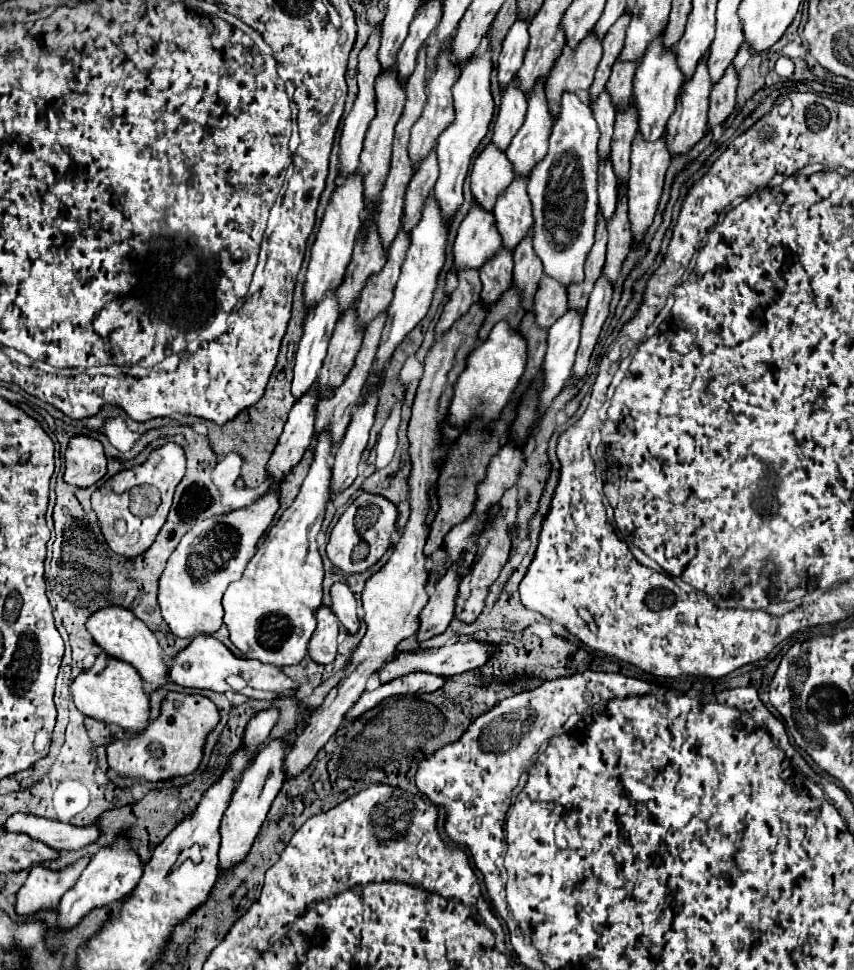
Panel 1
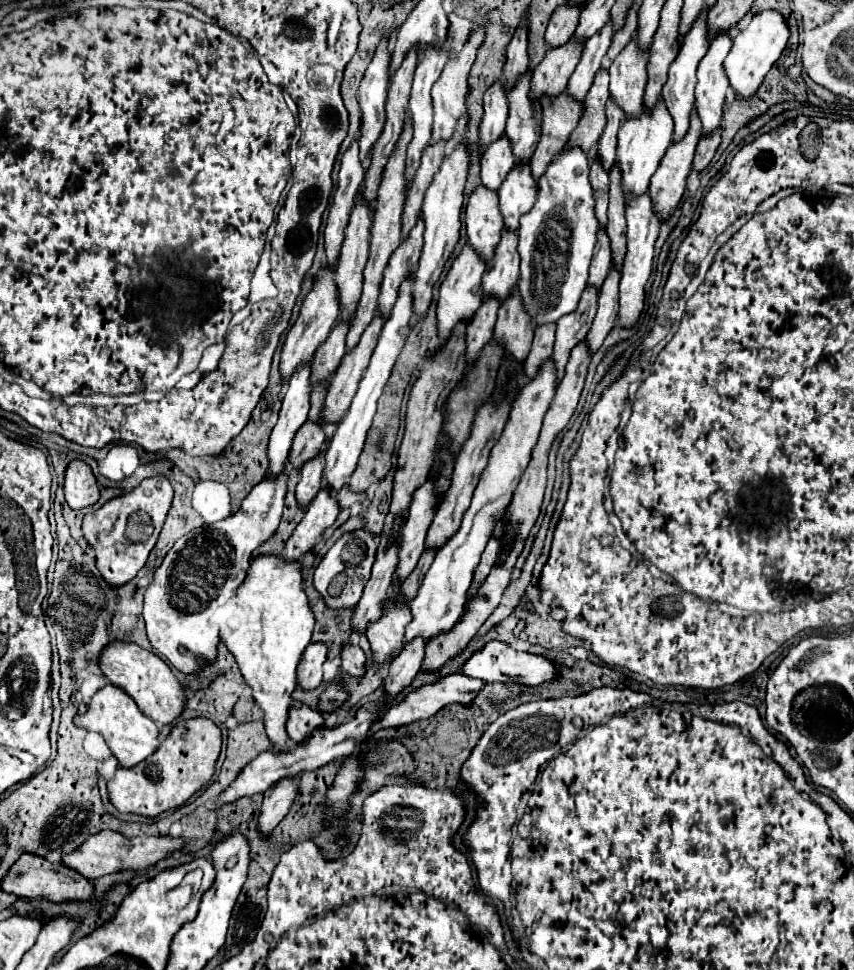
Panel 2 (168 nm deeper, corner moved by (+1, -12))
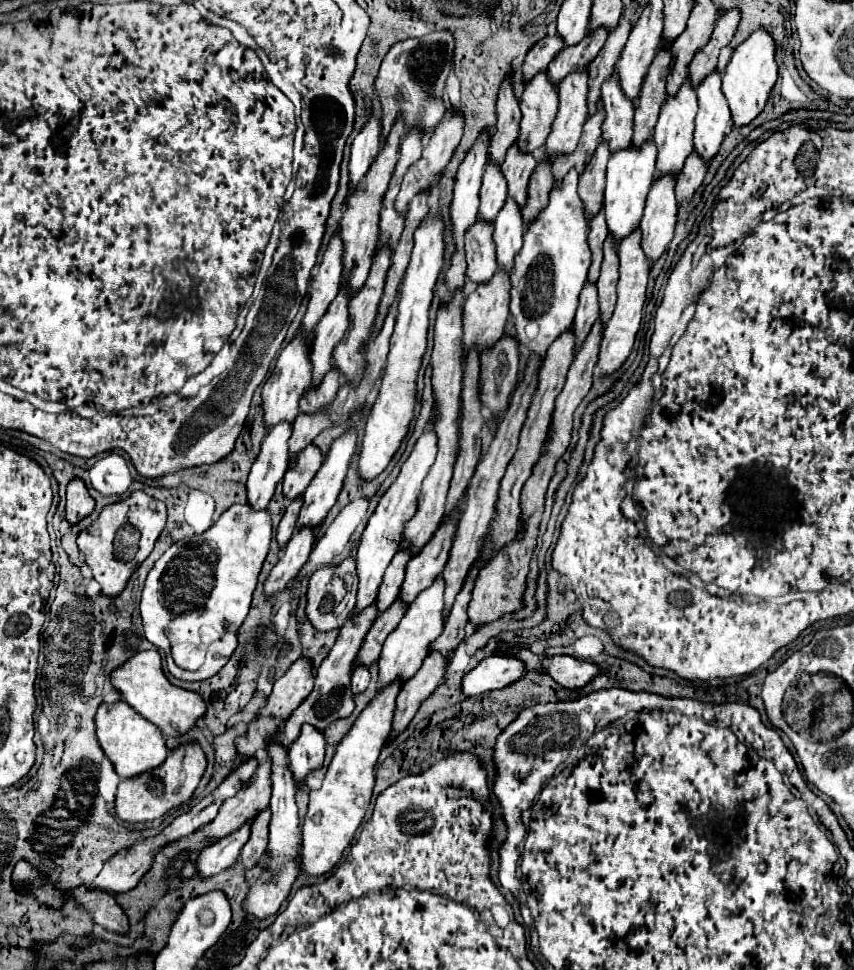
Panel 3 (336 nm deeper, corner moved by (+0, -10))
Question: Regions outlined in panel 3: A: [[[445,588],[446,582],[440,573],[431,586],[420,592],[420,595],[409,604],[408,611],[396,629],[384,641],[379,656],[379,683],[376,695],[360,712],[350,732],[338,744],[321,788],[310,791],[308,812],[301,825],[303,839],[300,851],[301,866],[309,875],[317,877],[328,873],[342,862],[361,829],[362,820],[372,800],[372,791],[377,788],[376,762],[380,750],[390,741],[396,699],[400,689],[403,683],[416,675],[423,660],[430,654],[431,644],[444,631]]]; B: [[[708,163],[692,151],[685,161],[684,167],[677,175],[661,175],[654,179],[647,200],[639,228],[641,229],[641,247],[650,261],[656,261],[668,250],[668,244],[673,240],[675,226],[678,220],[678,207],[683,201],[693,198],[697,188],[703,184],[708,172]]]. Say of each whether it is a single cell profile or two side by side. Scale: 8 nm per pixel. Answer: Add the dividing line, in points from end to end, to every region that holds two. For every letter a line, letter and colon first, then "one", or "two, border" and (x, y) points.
A: two, border (403, 682), (399, 677), (396, 677), (377, 689)
B: two, border (677, 175), (674, 193), (678, 205)

